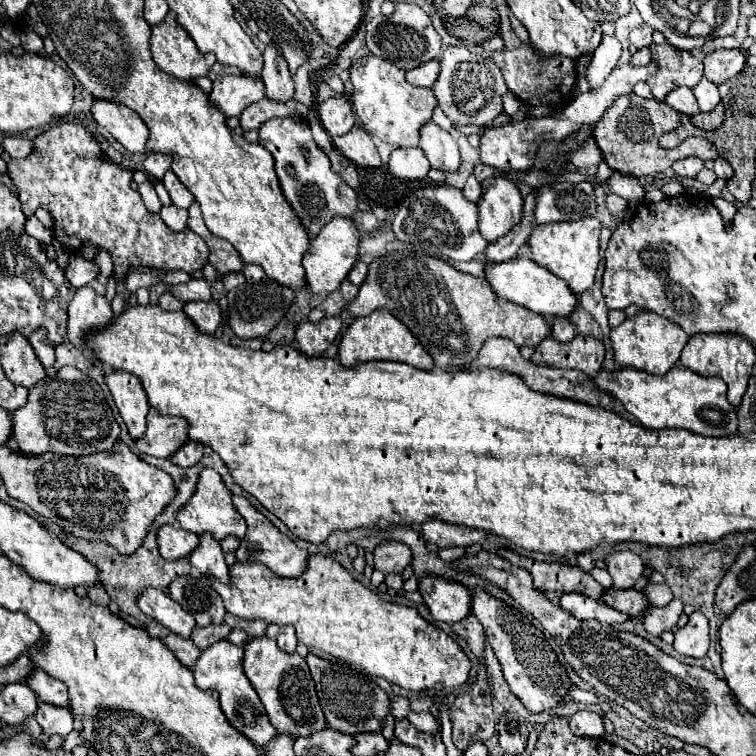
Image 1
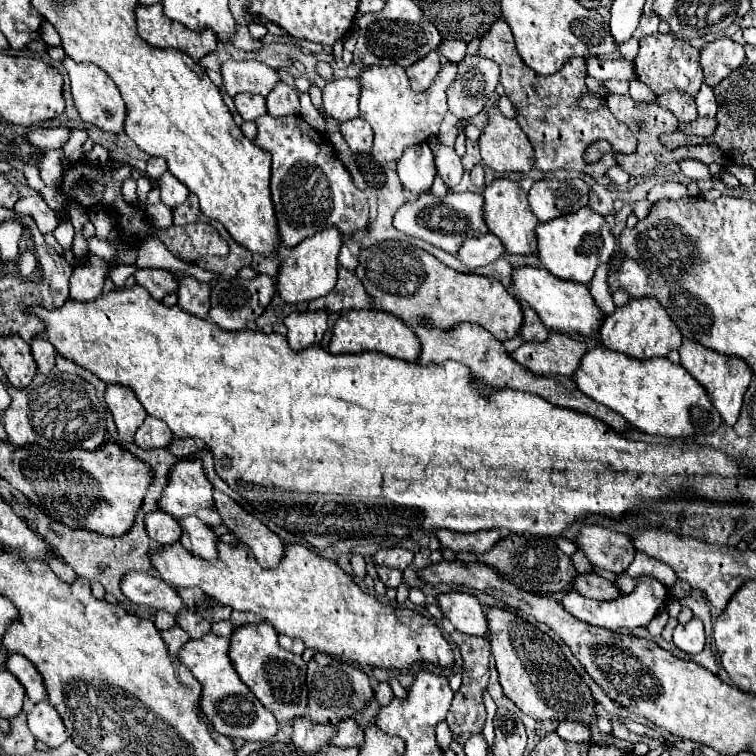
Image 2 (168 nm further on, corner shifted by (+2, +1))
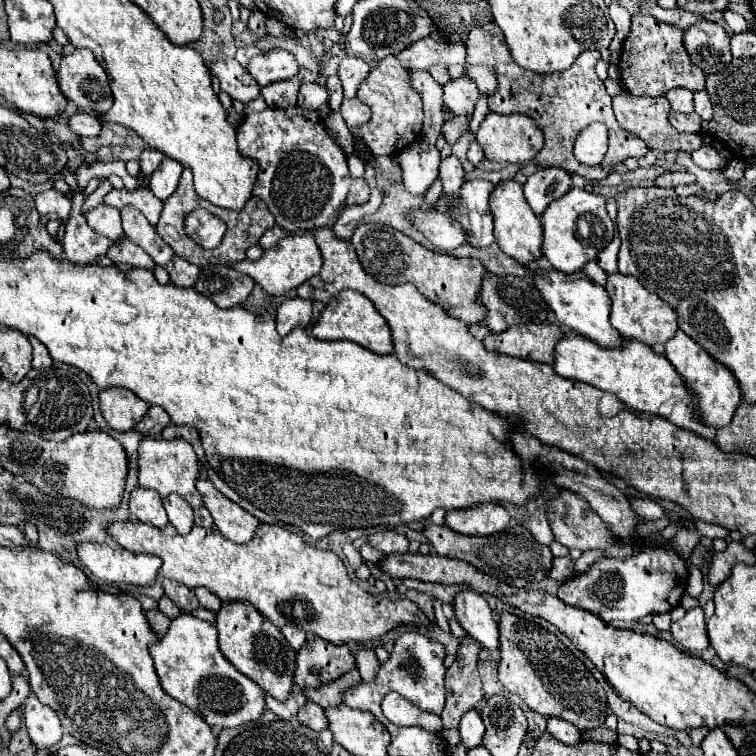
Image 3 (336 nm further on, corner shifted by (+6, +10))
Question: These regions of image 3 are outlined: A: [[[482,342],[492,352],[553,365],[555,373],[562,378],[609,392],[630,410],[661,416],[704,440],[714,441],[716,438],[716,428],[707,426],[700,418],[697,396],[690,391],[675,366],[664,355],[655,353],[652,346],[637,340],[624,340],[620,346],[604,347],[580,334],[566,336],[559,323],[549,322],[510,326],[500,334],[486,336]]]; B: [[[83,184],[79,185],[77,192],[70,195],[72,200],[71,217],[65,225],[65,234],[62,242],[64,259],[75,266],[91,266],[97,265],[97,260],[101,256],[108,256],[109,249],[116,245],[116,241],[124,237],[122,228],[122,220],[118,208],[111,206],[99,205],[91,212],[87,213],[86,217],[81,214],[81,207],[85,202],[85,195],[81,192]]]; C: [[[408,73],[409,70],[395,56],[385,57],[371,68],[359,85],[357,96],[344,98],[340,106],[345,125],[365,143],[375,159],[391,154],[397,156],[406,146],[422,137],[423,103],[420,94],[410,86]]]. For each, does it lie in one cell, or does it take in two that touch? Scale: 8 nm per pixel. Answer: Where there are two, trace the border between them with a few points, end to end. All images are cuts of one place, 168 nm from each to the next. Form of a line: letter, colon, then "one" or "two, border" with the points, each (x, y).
A: two, border (566, 336), (556, 344), (553, 365)
B: two, border (86, 217), (86, 223), (90, 227), (115, 241)
C: two, border (356, 97), (371, 112), (369, 120), (355, 133)

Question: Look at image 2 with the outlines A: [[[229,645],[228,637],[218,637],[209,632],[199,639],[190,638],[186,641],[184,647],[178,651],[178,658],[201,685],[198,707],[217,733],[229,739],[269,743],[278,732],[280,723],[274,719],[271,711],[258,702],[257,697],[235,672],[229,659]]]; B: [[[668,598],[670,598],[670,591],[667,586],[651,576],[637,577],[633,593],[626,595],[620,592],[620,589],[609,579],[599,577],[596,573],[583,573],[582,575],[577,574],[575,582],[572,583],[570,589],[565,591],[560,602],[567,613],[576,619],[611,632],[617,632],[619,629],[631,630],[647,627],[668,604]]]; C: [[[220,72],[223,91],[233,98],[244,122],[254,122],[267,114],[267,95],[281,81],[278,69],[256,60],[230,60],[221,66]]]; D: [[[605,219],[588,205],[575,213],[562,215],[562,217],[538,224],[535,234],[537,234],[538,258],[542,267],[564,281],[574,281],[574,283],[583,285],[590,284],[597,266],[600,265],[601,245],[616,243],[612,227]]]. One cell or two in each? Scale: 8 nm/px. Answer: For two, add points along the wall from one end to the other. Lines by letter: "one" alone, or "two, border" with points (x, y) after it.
A: one
B: two, border (571, 587), (585, 597), (599, 600), (614, 598), (620, 593)
C: two, border (234, 98), (241, 92), (257, 93), (265, 98)
D: one

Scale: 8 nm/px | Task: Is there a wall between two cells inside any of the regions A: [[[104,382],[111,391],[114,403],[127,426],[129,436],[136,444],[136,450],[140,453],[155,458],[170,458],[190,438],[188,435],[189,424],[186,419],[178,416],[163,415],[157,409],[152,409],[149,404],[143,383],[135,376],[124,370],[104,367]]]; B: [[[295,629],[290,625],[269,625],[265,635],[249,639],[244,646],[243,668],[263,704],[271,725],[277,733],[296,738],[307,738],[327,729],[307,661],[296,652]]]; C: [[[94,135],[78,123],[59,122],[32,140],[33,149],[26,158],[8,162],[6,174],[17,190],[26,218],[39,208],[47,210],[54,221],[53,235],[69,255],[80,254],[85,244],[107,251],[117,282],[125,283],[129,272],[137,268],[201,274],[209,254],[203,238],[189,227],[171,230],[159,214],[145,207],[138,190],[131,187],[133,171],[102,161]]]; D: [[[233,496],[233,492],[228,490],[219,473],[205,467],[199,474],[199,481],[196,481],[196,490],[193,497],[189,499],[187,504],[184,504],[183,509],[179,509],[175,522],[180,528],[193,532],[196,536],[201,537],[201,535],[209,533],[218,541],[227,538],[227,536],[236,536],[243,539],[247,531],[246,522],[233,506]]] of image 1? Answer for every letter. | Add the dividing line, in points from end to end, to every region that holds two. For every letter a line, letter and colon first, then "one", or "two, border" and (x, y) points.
A: two, border (151, 408), (145, 417), (145, 431), (134, 441)
B: two, border (263, 635), (269, 636), (285, 651), (295, 652)
C: one
D: one

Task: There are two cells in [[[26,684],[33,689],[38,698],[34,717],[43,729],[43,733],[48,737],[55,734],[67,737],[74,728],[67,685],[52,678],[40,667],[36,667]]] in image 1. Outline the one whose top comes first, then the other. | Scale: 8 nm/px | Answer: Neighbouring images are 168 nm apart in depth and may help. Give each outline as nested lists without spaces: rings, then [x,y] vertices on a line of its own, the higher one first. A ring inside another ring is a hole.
[[[36,667],[26,684],[33,689],[38,701],[55,706],[69,707],[67,685],[49,676],[40,667]]]
[[[38,701],[34,717],[43,729],[43,733],[48,737],[55,734],[67,737],[74,728],[74,717],[72,716],[70,707],[55,706]]]

